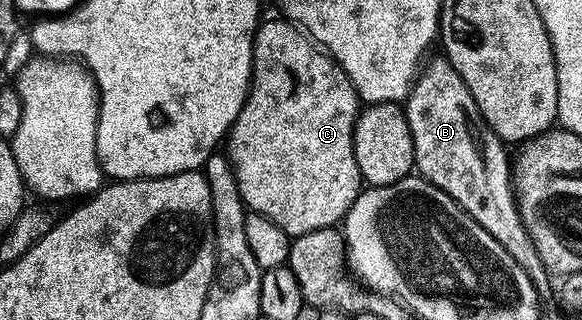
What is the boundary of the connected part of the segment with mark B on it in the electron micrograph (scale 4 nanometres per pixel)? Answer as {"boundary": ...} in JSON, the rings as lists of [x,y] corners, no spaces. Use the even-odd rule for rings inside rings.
{"boundary":[[[438,57],[425,66],[405,102],[404,110],[413,135],[415,168],[419,176],[457,201],[479,227],[524,269],[539,296],[546,296],[552,276],[520,219],[511,187],[507,148],[481,116],[475,116],[474,123],[470,121],[466,111],[477,112],[478,106],[463,79],[445,58]]]}

